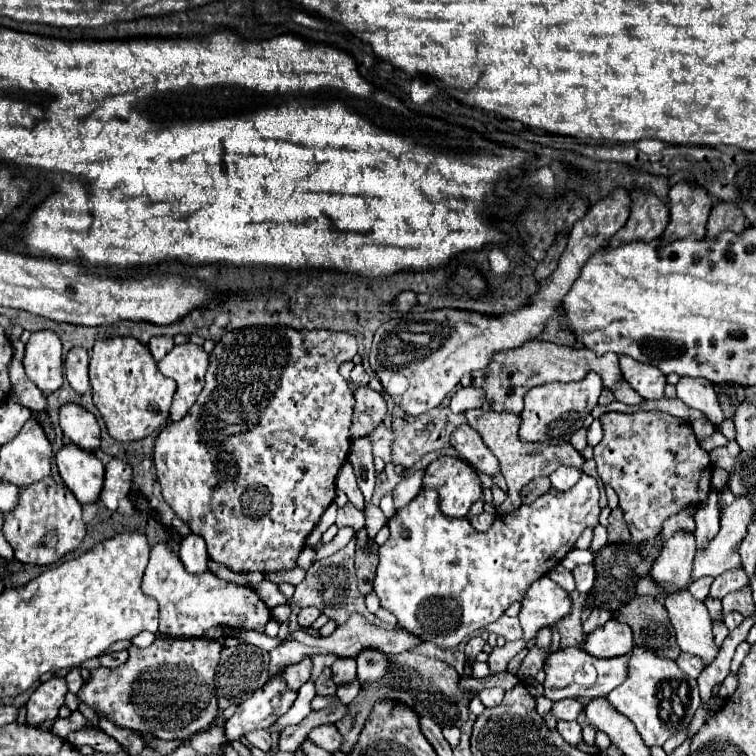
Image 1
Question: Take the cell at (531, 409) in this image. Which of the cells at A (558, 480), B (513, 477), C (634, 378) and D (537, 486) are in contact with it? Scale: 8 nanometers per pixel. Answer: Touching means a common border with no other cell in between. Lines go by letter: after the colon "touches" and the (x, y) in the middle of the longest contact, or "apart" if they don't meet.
A: apart
B: touches (535, 441)
C: apart
D: apart

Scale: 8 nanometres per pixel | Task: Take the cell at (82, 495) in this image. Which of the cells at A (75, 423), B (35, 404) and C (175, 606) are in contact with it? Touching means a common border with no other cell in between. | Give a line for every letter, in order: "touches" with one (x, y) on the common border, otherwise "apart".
A: touches (82, 448)
B: apart
C: apart

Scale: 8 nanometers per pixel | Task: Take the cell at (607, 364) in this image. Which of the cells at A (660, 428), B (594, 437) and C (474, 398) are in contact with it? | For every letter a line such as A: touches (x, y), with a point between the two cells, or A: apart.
A: apart
B: apart
C: touches (479, 387)

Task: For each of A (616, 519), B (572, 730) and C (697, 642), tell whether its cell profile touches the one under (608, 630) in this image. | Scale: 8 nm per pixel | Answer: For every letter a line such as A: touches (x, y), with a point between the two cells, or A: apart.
A: apart
B: apart
C: apart

